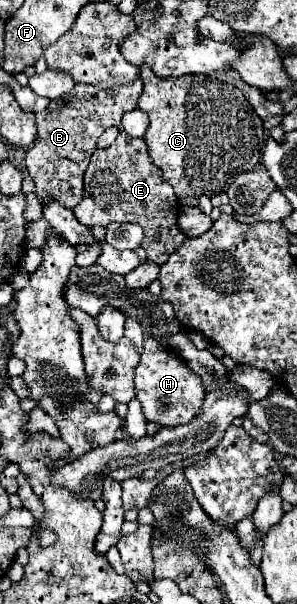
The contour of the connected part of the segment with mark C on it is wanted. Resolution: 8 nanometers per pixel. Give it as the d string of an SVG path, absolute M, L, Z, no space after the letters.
M148 65L140 67L140 77L144 91L138 109L150 119L144 139L152 161L162 169L182 205L198 205L202 195L224 193L236 175L262 161L266 145L262 119L240 89L214 75L158 77Z

